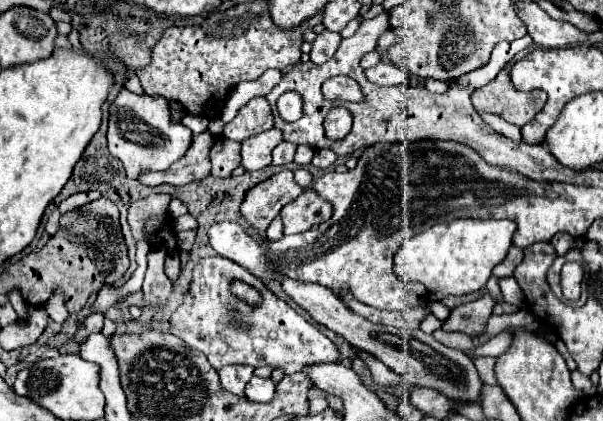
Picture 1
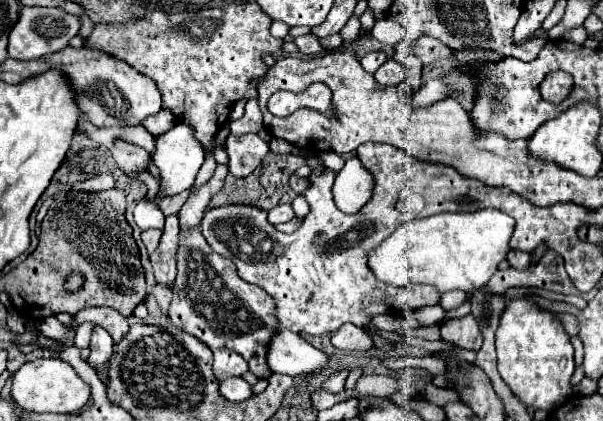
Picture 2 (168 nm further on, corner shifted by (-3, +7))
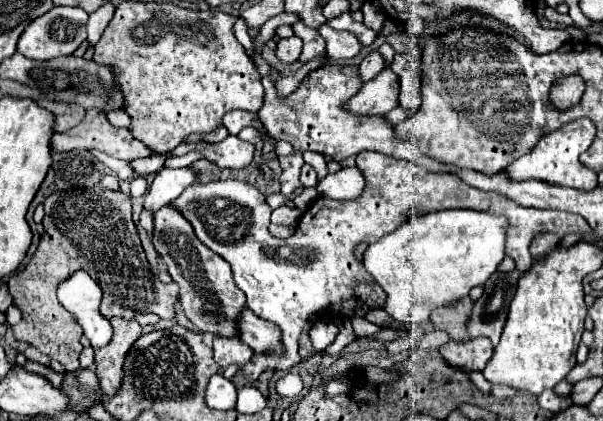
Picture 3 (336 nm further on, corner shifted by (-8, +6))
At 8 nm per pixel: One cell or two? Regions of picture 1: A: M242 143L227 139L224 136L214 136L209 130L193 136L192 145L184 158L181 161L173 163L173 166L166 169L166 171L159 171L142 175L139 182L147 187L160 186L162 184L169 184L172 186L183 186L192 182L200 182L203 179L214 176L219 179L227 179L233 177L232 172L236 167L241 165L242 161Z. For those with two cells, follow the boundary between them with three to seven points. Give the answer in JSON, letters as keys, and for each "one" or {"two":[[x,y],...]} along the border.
{"A":{"two":[[216,137],[209,152],[211,174]]}}

